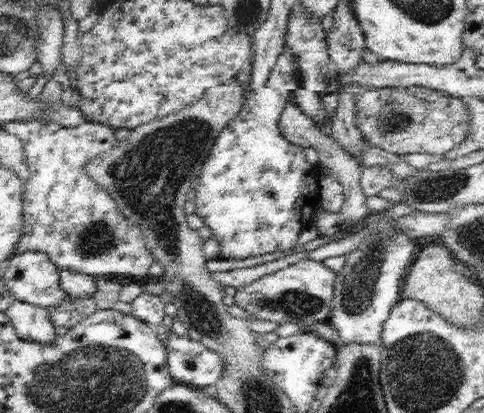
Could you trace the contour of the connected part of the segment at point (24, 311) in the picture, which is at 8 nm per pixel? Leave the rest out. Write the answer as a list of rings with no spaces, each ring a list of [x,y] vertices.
[[[12,300],[5,313],[11,320],[20,338],[32,338],[48,342],[59,331],[53,324],[51,312],[34,302]]]

